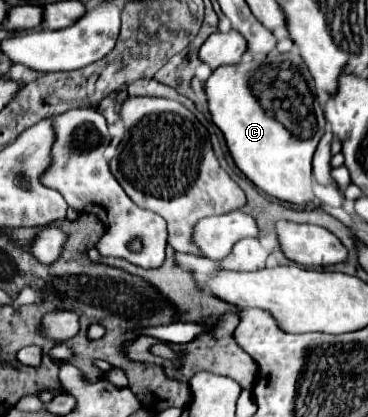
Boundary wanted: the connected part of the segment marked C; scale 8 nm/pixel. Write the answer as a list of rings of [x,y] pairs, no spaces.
[[[297,52],[255,56],[251,62],[219,66],[205,82],[211,120],[223,132],[237,168],[263,192],[291,204],[311,202],[311,160],[325,132],[315,82]]]

